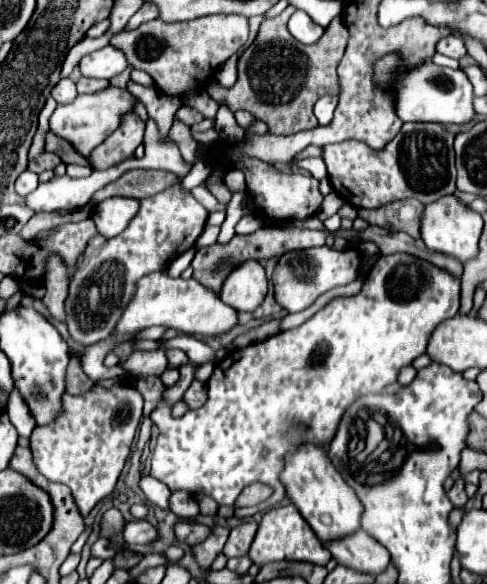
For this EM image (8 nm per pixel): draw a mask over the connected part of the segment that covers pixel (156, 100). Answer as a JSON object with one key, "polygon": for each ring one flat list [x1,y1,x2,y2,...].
{"polygon":[[131,79,127,83,127,91,133,93,145,105,149,117,157,123,161,137,167,139,167,133,169,133,171,123,173,123,173,115,181,107,181,99,171,97,171,95,163,95,163,91,159,91,155,87,143,87,139,83,133,83]]}

